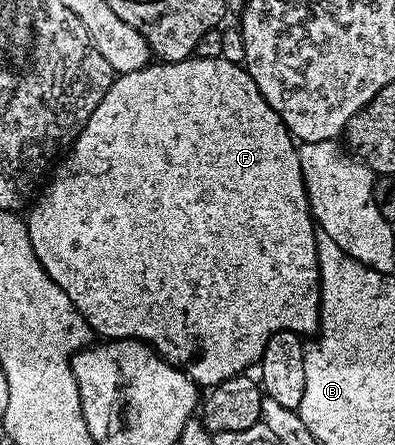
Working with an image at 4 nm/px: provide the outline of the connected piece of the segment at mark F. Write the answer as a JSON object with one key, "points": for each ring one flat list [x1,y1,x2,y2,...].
{"points":[[189,57,177,63,156,61,137,71,117,74,106,97,102,97,98,109,90,113,90,121,86,121,82,133,63,156,62,162,64,164,60,168,55,168,57,171,52,184,43,188,44,196,42,191,27,212,28,236,46,273,64,290,66,297,70,297,80,316,97,336,105,335,112,339,108,341,143,341,155,348,169,363,183,365,182,370,196,382,197,388,215,389,226,380,247,372,244,370,251,363,252,366,259,364,266,341,274,333,295,331,301,337,312,337,319,332,318,227,308,207,298,143,279,111,268,104,266,97,262,97,258,85,254,85,250,73,241,64,223,58]]}

